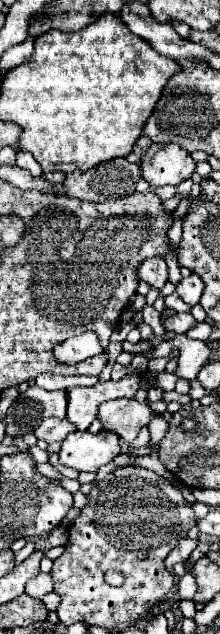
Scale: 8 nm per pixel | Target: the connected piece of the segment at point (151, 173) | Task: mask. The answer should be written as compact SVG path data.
M151 144L139 162L141 176L151 188L187 180L195 172L195 162L189 152L183 152L177 144Z

